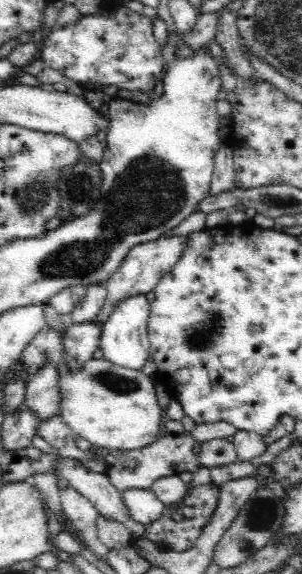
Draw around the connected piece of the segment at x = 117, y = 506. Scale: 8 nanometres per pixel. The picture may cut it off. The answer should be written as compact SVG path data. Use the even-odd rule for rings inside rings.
M60 458L56 471L57 478L68 480L69 486L95 505L98 514L122 522L129 531L138 537L143 534L145 525L139 524L129 517L120 491L111 485L105 472L92 474L78 460L71 460L71 458Z

